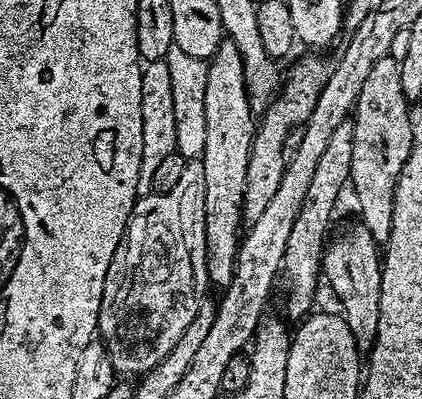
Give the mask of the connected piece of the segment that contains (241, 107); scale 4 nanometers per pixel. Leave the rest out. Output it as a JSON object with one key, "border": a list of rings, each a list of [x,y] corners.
{"border":[[[229,37],[223,38],[220,49],[216,49],[208,62],[208,86],[204,89],[204,119],[208,121],[208,130],[204,153],[200,157],[204,165],[206,272],[213,286],[225,289],[234,276],[234,263],[238,259],[240,240],[244,234],[242,202],[254,144],[256,115],[248,101],[240,49]]]}

